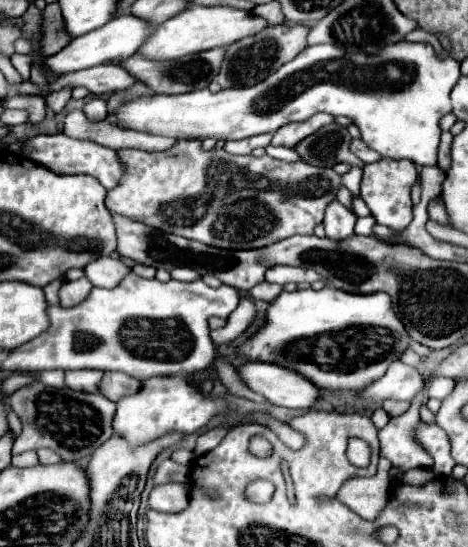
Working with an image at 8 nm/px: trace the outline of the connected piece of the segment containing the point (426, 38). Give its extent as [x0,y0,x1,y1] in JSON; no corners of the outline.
[405,29,443,58]

